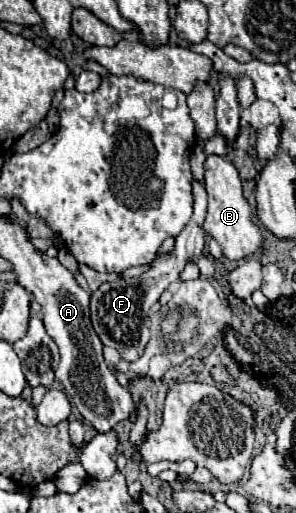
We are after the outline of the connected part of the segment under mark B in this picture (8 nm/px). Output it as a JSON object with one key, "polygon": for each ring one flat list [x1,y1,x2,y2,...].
{"polygon":[[207,156,205,160,205,188,209,194,209,208,205,218,205,232,211,234,221,246,223,254,229,260,239,260,245,256,251,256,261,246,261,230,251,220,251,206,243,198,241,192,241,180,235,166,223,158,223,156]]}

